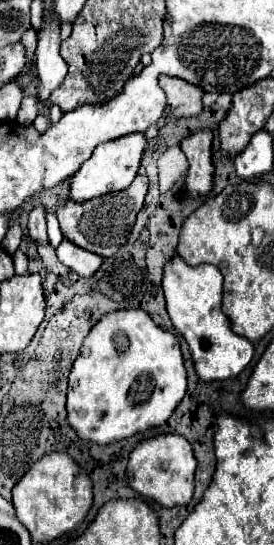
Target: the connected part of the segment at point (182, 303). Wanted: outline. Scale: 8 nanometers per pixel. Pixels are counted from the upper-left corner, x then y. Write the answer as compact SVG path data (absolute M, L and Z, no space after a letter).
M179 256L167 264L163 274L163 290L167 298L167 312L175 330L185 338L195 362L197 376L205 382L235 378L253 358L253 344L231 332L227 316L221 312L223 276L215 266L187 266Z

